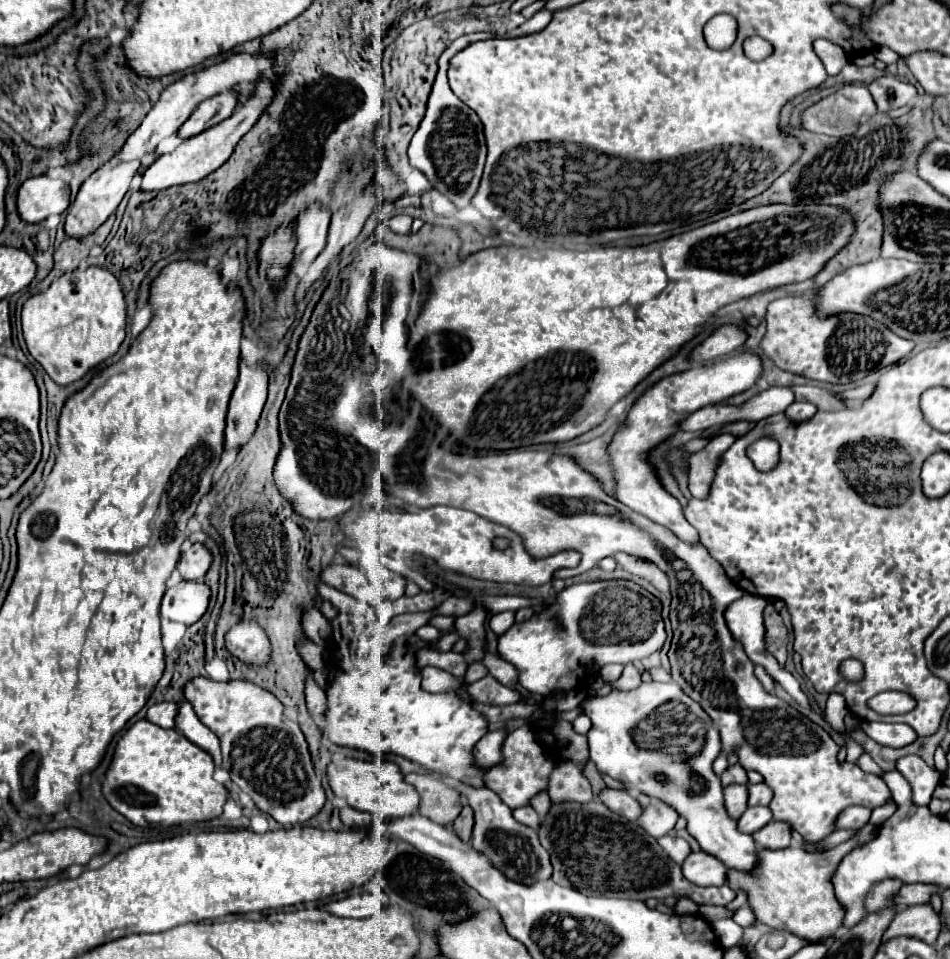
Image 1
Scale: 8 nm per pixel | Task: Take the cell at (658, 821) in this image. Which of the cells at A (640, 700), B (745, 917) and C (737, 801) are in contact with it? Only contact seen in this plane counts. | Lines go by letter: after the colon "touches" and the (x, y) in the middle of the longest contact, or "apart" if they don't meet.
A: touches (667, 804)
B: apart
C: apart

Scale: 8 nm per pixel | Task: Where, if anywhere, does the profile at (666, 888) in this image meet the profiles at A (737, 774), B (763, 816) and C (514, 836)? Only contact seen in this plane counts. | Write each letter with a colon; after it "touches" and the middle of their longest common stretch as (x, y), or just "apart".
A: apart
B: apart
C: touches (548, 853)

